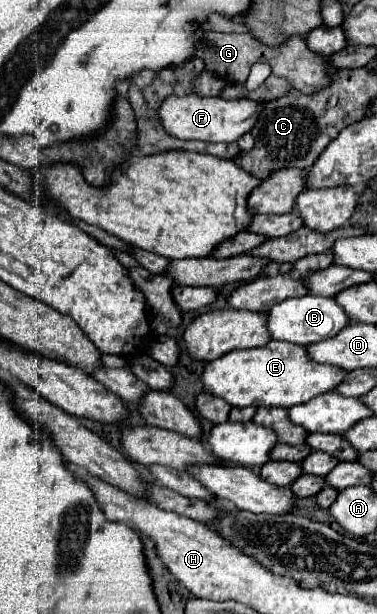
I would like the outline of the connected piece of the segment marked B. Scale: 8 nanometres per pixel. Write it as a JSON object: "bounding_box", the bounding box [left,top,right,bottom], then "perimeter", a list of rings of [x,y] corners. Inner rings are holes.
{"bounding_box":[267,295,349,345],"perimeter":[[[303,295],[295,299],[287,299],[281,303],[275,303],[267,311],[267,331],[269,337],[275,341],[287,341],[295,345],[311,345],[323,339],[333,337],[337,331],[341,331],[349,323],[343,309],[335,303],[335,299],[327,297],[315,297],[315,295]]]}

